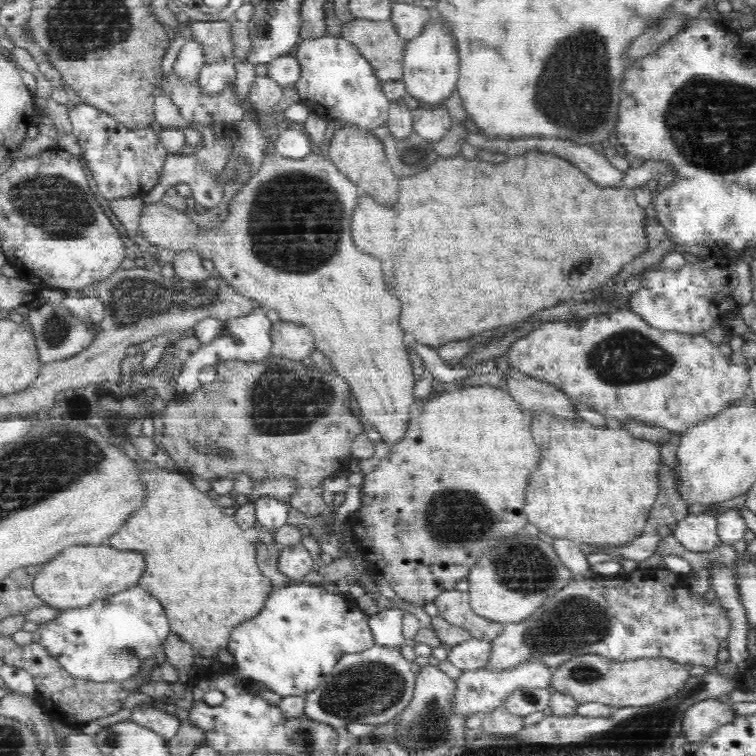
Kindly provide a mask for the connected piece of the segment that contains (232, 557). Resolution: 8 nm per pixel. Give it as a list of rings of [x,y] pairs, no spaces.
[[[143,465],[139,479],[147,490],[143,505],[128,516],[127,522],[110,536],[107,544],[119,550],[137,551],[144,556],[145,572],[138,584],[164,606],[171,632],[192,646],[202,646],[203,658],[214,656],[218,650],[226,648],[232,630],[263,610],[265,600],[274,590],[271,580],[260,571],[255,543],[246,540],[244,530],[240,529],[234,517],[226,515],[216,499],[198,491],[191,478],[177,470]]]

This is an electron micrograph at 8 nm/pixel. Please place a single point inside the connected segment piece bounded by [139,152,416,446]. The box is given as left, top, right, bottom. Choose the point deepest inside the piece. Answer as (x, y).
(298, 267)

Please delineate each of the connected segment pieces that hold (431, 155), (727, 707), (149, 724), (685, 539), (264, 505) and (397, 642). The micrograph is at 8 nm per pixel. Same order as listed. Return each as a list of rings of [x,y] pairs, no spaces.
[[[387,126],[375,128],[371,130],[371,132],[374,133],[384,145],[385,156],[397,178],[414,176],[414,174],[418,174],[418,172],[422,172],[431,164],[434,164],[434,161],[439,157],[436,151],[434,151],[434,142],[422,138],[414,130],[402,140],[396,139],[396,137],[390,133]]]
[[[724,699],[700,700],[684,710],[682,732],[688,743],[699,743],[718,727],[732,722],[736,715],[732,702]]]
[[[151,700],[150,703],[142,703],[131,712],[131,720],[136,724],[142,724],[144,728],[152,729],[152,732],[158,732],[165,740],[170,740],[181,725],[178,717],[168,715],[162,709],[151,707],[152,704],[164,705],[162,702]]]
[[[714,511],[690,513],[678,522],[674,538],[690,552],[709,553],[721,546],[717,534],[718,514]]]
[[[264,496],[255,500],[255,515],[260,525],[256,538],[260,544],[275,544],[275,531],[288,522],[288,501],[277,500],[274,497]]]
[[[396,606],[372,615],[369,625],[376,644],[399,648],[405,644],[406,640],[402,635],[402,618],[404,618],[404,611]]]

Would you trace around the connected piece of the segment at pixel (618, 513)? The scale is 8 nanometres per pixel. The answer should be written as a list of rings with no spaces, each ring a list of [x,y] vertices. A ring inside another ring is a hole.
[[[556,415],[530,417],[530,430],[540,452],[540,468],[530,474],[523,506],[528,521],[552,538],[564,538],[594,547],[624,547],[647,530],[649,512],[653,509],[659,486],[656,478],[662,462],[659,445],[638,439],[614,424],[593,426],[583,419],[562,419]]]

